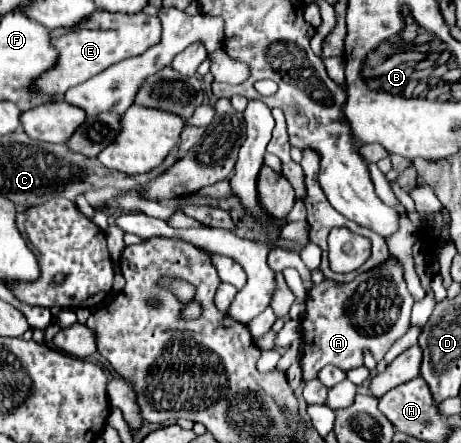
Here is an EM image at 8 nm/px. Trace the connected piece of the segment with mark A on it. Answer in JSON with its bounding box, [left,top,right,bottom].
[300,256,414,380]

